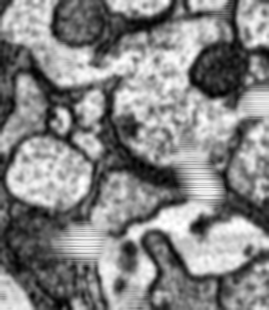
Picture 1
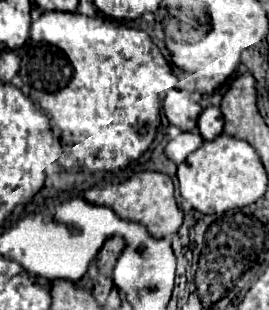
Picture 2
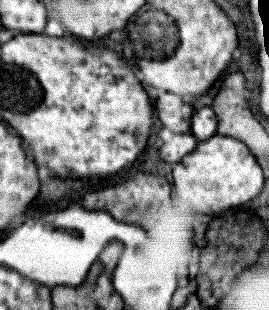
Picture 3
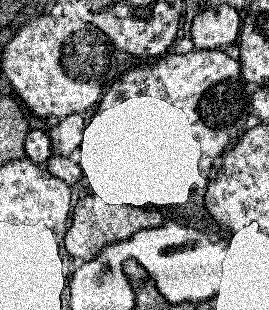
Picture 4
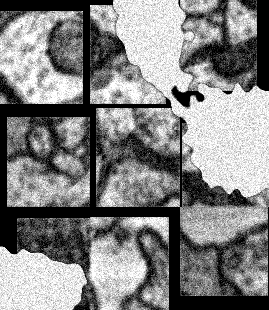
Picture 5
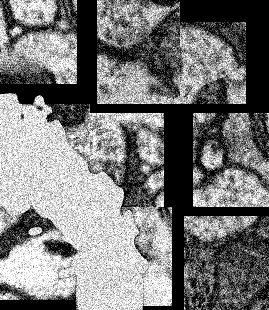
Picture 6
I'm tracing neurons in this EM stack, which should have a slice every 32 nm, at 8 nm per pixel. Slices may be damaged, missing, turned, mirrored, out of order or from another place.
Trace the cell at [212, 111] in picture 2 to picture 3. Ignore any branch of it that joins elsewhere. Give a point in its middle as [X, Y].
[203, 122]

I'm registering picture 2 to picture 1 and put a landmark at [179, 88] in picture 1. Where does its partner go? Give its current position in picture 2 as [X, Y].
[86, 86]

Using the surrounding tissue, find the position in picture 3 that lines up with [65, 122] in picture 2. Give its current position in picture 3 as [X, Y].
[39, 143]

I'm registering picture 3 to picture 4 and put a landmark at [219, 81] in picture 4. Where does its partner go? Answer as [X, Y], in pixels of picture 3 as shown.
[20, 65]

